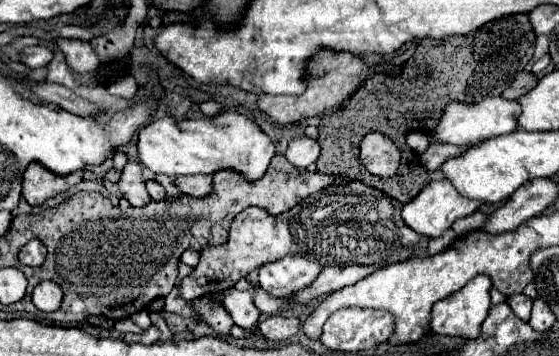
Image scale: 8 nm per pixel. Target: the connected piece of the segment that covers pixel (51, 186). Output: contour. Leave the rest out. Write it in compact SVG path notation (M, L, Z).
M31 162L23 174L23 198L31 206L43 204L47 198L57 196L57 194L69 190L71 186L75 186L81 178L83 178L83 172L79 172L79 170L59 176L59 174L47 170L45 166L41 166L39 162Z

